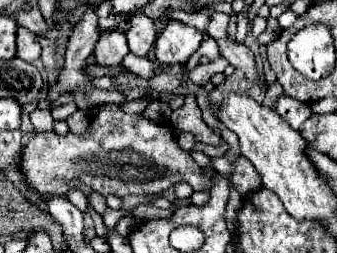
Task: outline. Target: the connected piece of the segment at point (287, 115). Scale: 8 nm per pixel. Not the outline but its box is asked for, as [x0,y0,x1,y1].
[273,93,313,131]

